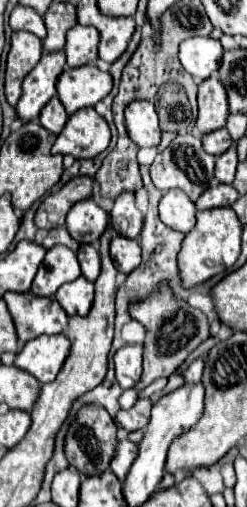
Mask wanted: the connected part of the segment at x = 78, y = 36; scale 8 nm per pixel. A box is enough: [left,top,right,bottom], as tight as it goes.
[65,24,99,68]

